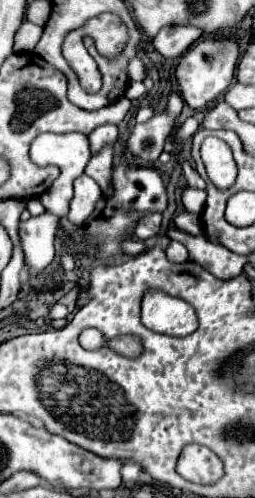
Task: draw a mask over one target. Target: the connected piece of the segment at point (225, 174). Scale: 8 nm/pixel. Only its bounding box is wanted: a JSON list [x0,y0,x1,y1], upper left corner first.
[201,138,237,188]

